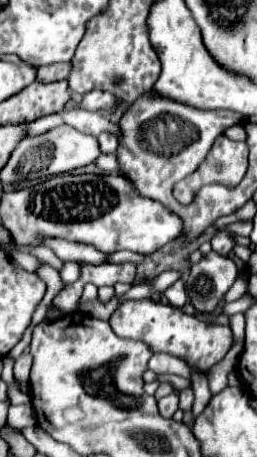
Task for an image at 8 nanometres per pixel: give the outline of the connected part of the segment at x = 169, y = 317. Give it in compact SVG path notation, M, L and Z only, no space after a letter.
M149 298L125 302L111 316L109 322L117 336L143 340L145 344L151 346L153 352L167 352L167 354L179 356L193 370L199 368L203 372L207 372L213 364L217 364L227 354L227 348L233 346L233 332L229 326L221 326L221 324L209 326L195 316L187 316L179 308L173 308L169 304L155 304Z

